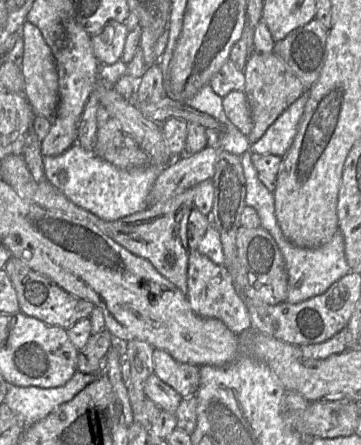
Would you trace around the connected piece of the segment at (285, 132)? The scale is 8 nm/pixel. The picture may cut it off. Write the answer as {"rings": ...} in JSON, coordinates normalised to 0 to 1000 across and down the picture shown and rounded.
{"rings":[[[850,204],[759,272],[715,317],[693,326],[690,342],[695,346],[789,351],[823,301],[853,220]]]}

